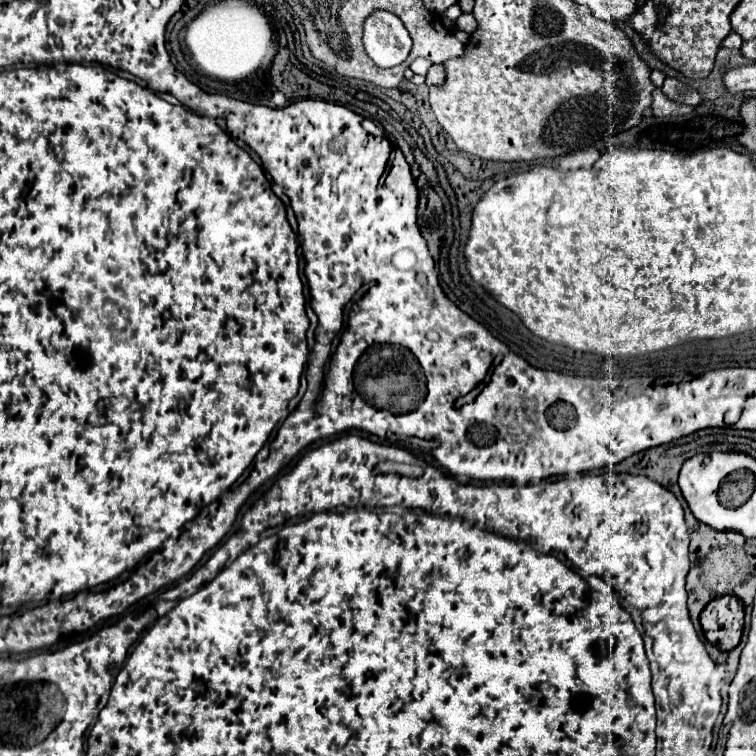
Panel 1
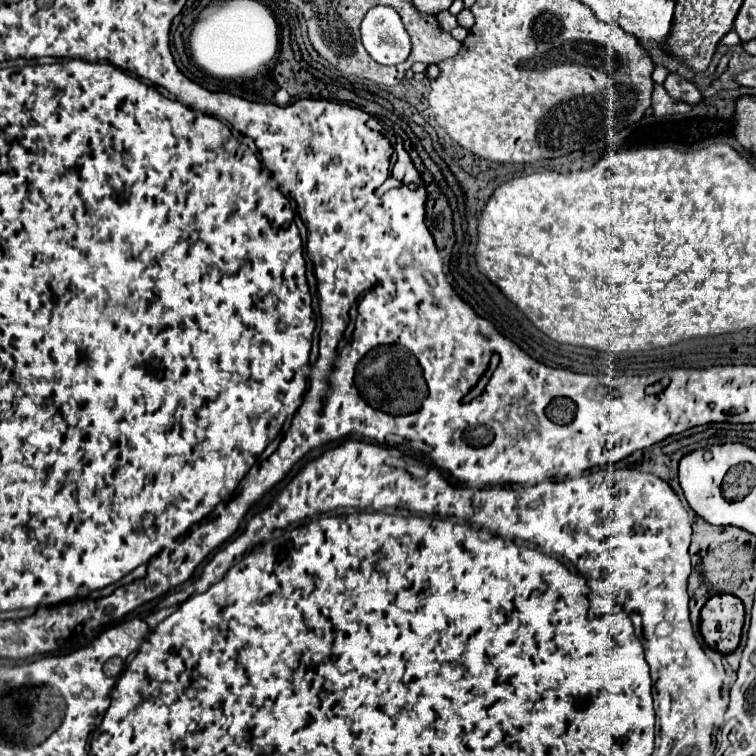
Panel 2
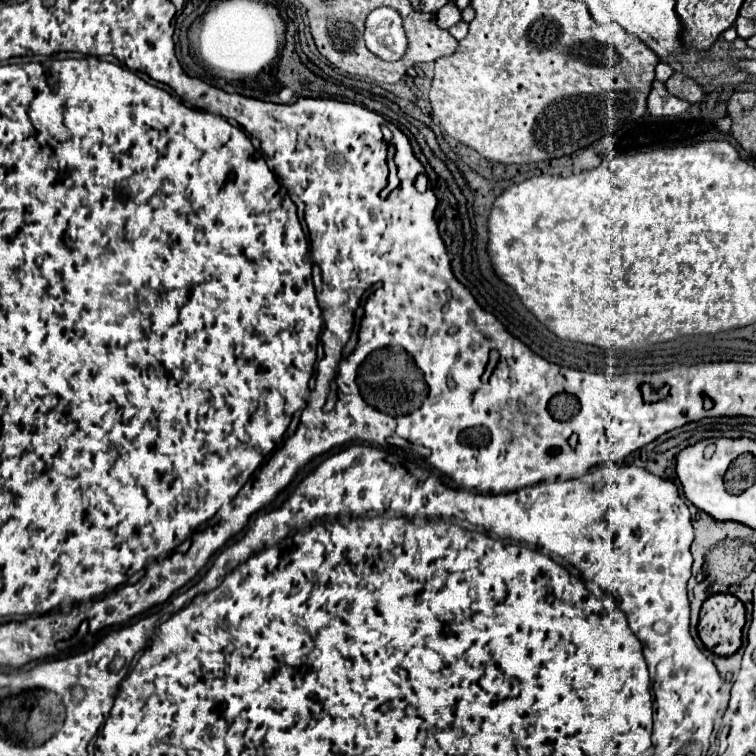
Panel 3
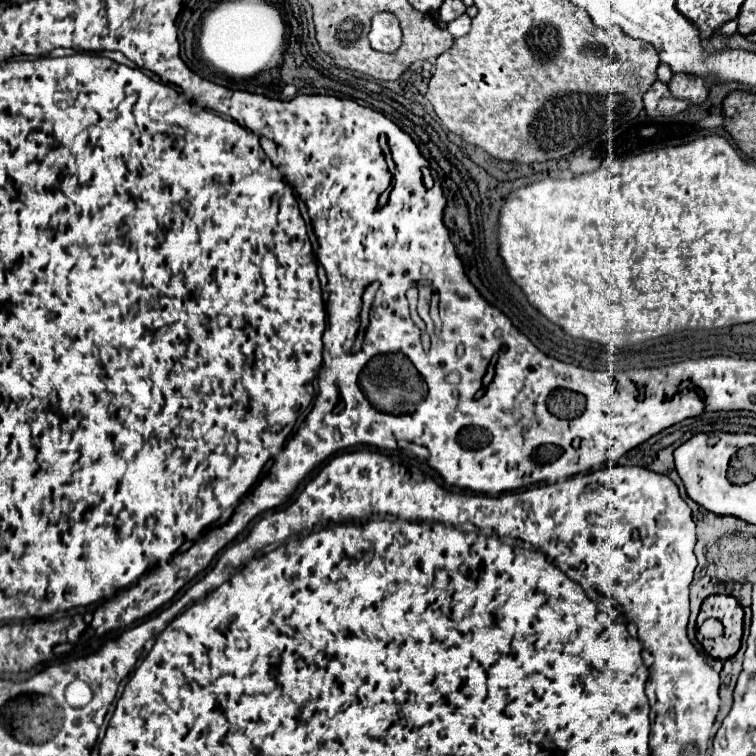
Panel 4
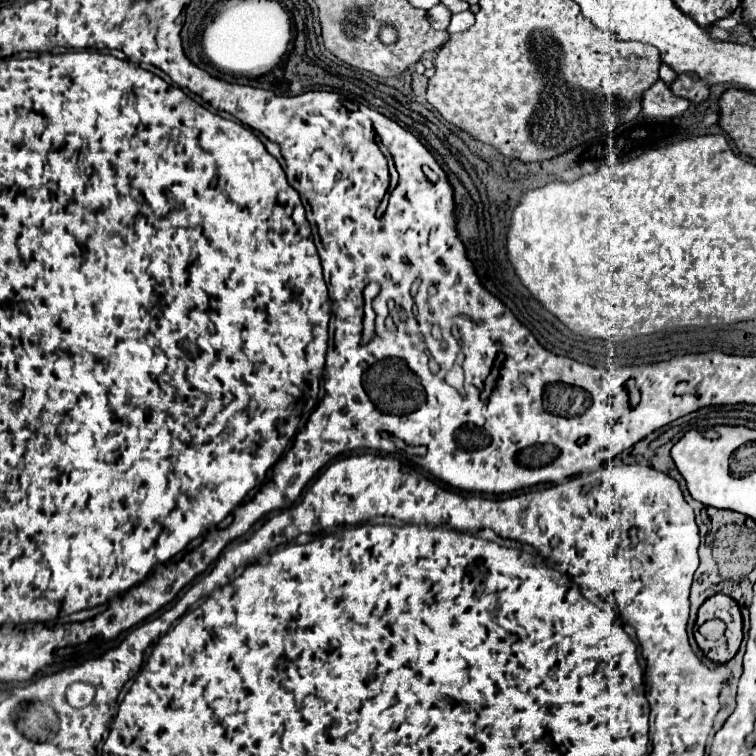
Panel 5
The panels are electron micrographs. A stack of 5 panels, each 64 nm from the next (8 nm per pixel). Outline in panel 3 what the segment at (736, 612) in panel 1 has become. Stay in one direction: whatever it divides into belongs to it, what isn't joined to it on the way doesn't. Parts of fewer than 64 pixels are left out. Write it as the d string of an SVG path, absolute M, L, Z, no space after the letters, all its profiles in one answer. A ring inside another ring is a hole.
M712 594L704 604L698 622L698 636L704 646L718 656L732 656L742 646L742 629L746 623L744 604L730 594Z

